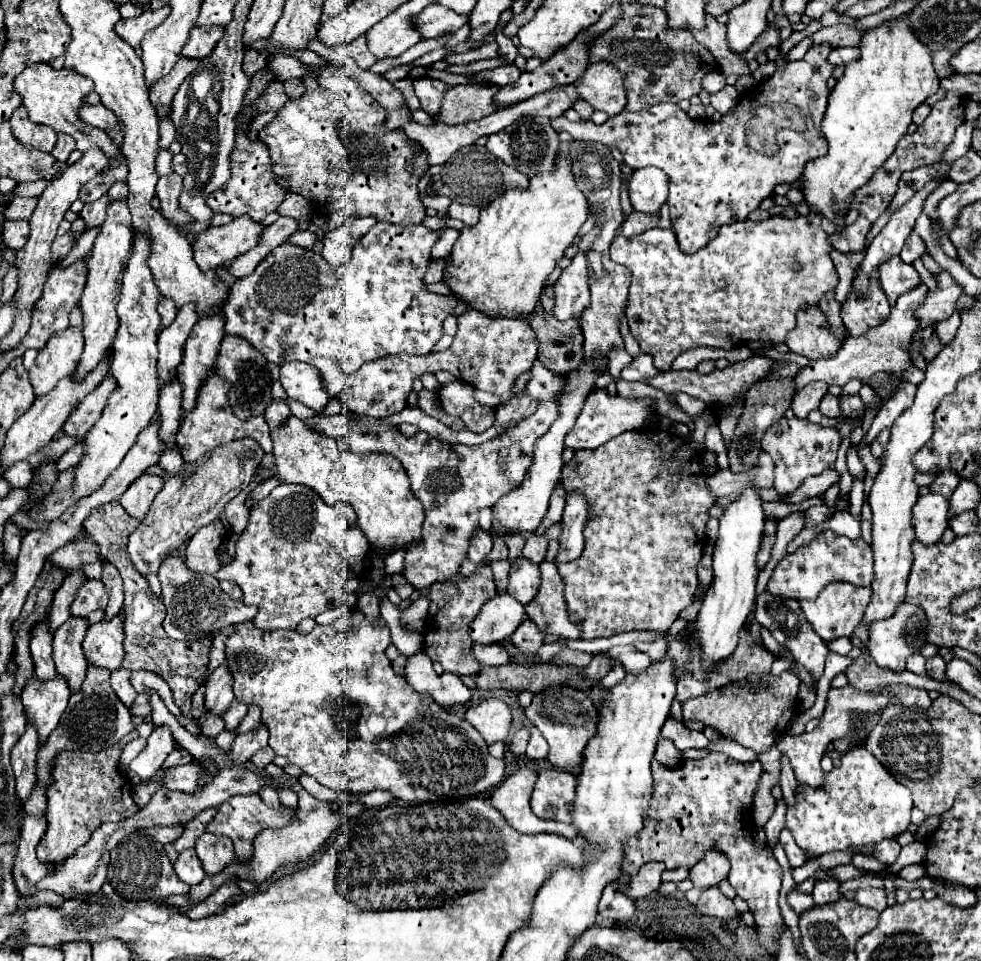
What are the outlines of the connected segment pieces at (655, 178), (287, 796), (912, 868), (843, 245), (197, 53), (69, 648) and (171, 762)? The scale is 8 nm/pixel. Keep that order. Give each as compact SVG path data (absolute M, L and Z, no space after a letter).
M642 167L632 173L628 187L636 211L658 213L668 197L668 175L658 167Z
M278 788L277 791L281 804L298 808L298 796L294 791L289 788Z
M922 863L906 865L904 869L898 871L898 875L904 877L904 879L908 879L908 881L912 881L912 879L920 879L920 877L924 877L924 867L922 867Z
M860 217L856 219L856 223L844 227L842 231L828 235L828 239L832 241L832 247L840 252L862 251L868 229L870 229L870 223L864 217Z
M212 25L212 27L196 27L190 33L188 43L182 49L184 57L196 57L202 59L208 53L212 53L212 49L218 45L218 41L224 35L224 25Z
M70 615L68 621L54 631L56 673L68 679L72 691L76 691L82 685L88 667L82 649L86 631L88 631L88 619L74 615Z
M176 749L166 757L162 769L167 770L170 769L170 767L176 767L176 765L185 765L190 763L190 761L194 761L194 757L192 757L186 749Z

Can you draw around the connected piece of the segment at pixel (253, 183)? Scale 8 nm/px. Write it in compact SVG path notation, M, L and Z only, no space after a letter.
M248 125L236 131L236 149L232 151L232 179L228 179L228 185L224 185L224 189L208 197L208 207L214 213L228 213L234 217L250 213L256 221L262 221L268 213L278 209L286 193L272 175L272 161L268 155L268 147L262 141L250 141L246 133Z

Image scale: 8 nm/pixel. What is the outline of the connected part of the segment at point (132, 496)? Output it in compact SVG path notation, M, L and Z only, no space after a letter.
M144 473L128 487L128 491L120 497L120 503L124 505L124 509L128 509L128 513L132 513L132 517L142 521L146 517L148 507L154 501L156 493L162 487L164 487L164 479L160 475Z

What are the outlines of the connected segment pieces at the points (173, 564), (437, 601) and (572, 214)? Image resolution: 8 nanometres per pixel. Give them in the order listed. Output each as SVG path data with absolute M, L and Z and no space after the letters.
M168 555L158 569L158 579L162 583L162 601L166 605L164 631L172 639L198 641L200 637L216 637L226 625L252 621L258 613L256 607L246 605L244 601L232 601L224 595L216 577L188 569L182 557Z
M486 565L480 571L462 577L450 577L446 581L438 581L430 587L430 619L442 619L442 627L428 629L424 633L424 653L434 661L440 663L444 671L456 673L456 675L476 675L476 669L480 669L480 663L472 657L472 639L468 635L472 619L478 615L480 607L496 595L496 583L492 569Z
M560 147L554 169L532 175L526 189L508 189L480 211L480 221L474 227L462 227L460 237L452 249L450 263L446 267L444 281L452 293L468 303L468 307L484 311L492 317L522 317L534 311L534 305L542 293L544 279L554 271L556 261L572 245L584 221L590 217L588 199L576 187L572 175L572 159L568 147Z

